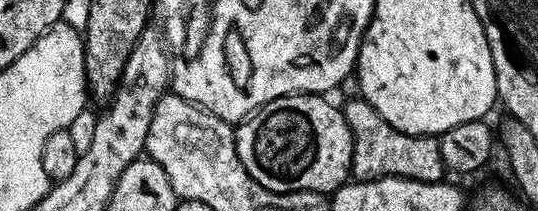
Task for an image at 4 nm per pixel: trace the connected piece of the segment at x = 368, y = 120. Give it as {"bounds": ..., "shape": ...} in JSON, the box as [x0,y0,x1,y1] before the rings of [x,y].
{"bounds":[343,99,446,181],"shape":[[[363,99],[343,102],[344,118],[352,132],[352,172],[357,181],[377,177],[405,177],[411,181],[444,181],[446,170],[442,163],[440,142],[435,136],[415,137],[398,131]]]}

